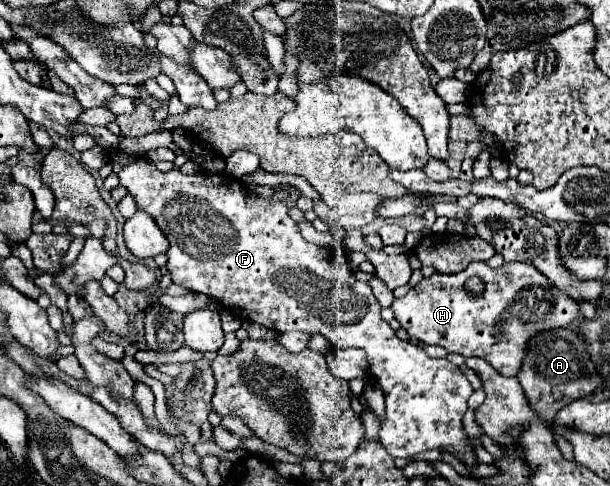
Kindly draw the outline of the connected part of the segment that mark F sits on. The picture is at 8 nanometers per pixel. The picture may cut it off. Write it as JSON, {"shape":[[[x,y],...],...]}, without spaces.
{"shape":[[[135,156],[133,162],[129,164],[119,164],[119,162],[113,162],[111,160],[111,166],[113,166],[113,172],[117,174],[119,178],[119,184],[123,188],[127,188],[127,192],[135,198],[135,204],[137,204],[137,210],[143,210],[145,214],[149,214],[155,224],[161,228],[161,232],[167,236],[169,240],[169,252],[167,252],[167,272],[171,276],[171,280],[191,292],[199,292],[199,294],[207,294],[209,298],[217,300],[219,304],[223,304],[225,308],[229,308],[233,314],[237,314],[239,318],[243,320],[251,320],[251,322],[257,322],[257,324],[263,324],[265,328],[269,330],[275,330],[275,332],[291,332],[291,330],[301,330],[301,332],[307,332],[307,334],[323,334],[331,346],[335,348],[361,348],[365,350],[367,354],[367,364],[369,364],[369,370],[371,370],[371,376],[379,382],[381,390],[383,390],[383,396],[385,396],[385,404],[387,404],[387,420],[381,424],[381,432],[379,432],[379,442],[383,444],[383,448],[393,456],[393,458],[409,458],[409,456],[415,456],[419,452],[425,452],[425,450],[441,450],[441,452],[447,452],[447,454],[453,454],[455,458],[463,460],[463,464],[471,470],[473,468],[473,460],[475,460],[475,454],[473,454],[473,446],[469,444],[467,440],[467,434],[463,430],[463,424],[461,424],[461,418],[463,414],[467,412],[467,400],[469,396],[473,394],[473,388],[469,384],[469,380],[461,374],[461,370],[451,364],[449,360],[445,358],[429,358],[425,354],[425,350],[421,346],[415,346],[411,342],[405,342],[401,340],[395,330],[381,318],[381,306],[377,302],[377,298],[373,296],[371,288],[367,282],[361,282],[355,278],[353,272],[349,272],[347,268],[346,256],[335,256],[335,252],[331,252],[329,248],[321,248],[321,246],[315,246],[315,244],[309,244],[301,238],[299,234],[299,228],[297,228],[297,222],[289,218],[287,214],[287,206],[285,202],[271,202],[271,200],[261,200],[261,198],[255,198],[247,192],[247,188],[233,176],[227,176],[227,174],[209,174],[209,172],[199,172],[199,174],[193,174],[193,176],[185,176],[181,174],[179,168],[173,168],[171,172],[159,172],[157,166],[149,160],[145,160],[143,156]]]}

